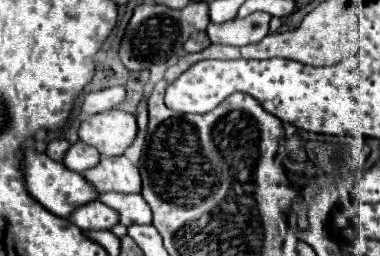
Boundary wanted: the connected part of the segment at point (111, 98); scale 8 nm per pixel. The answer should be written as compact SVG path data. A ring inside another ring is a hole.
M114 86L114 88L88 92L88 94L84 94L80 110L84 114L96 114L96 112L102 112L102 110L118 106L124 100L124 96L126 96L124 86Z

